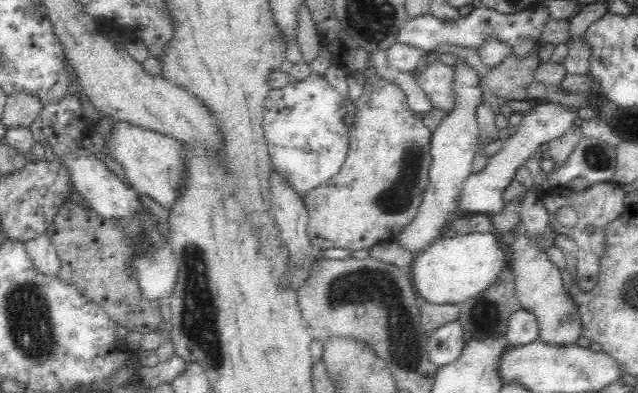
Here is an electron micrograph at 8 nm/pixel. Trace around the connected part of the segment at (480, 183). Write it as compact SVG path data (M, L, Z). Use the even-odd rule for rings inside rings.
M542 100L532 104L529 113L518 123L516 132L509 136L504 142L503 149L487 159L487 166L481 173L473 174L461 189L459 209L457 216L469 216L473 214L495 215L504 211L506 203L502 200L503 191L515 180L518 167L525 164L525 161L539 151L539 147L548 144L549 141L561 137L571 126L578 122L576 114L566 106L550 103Z

